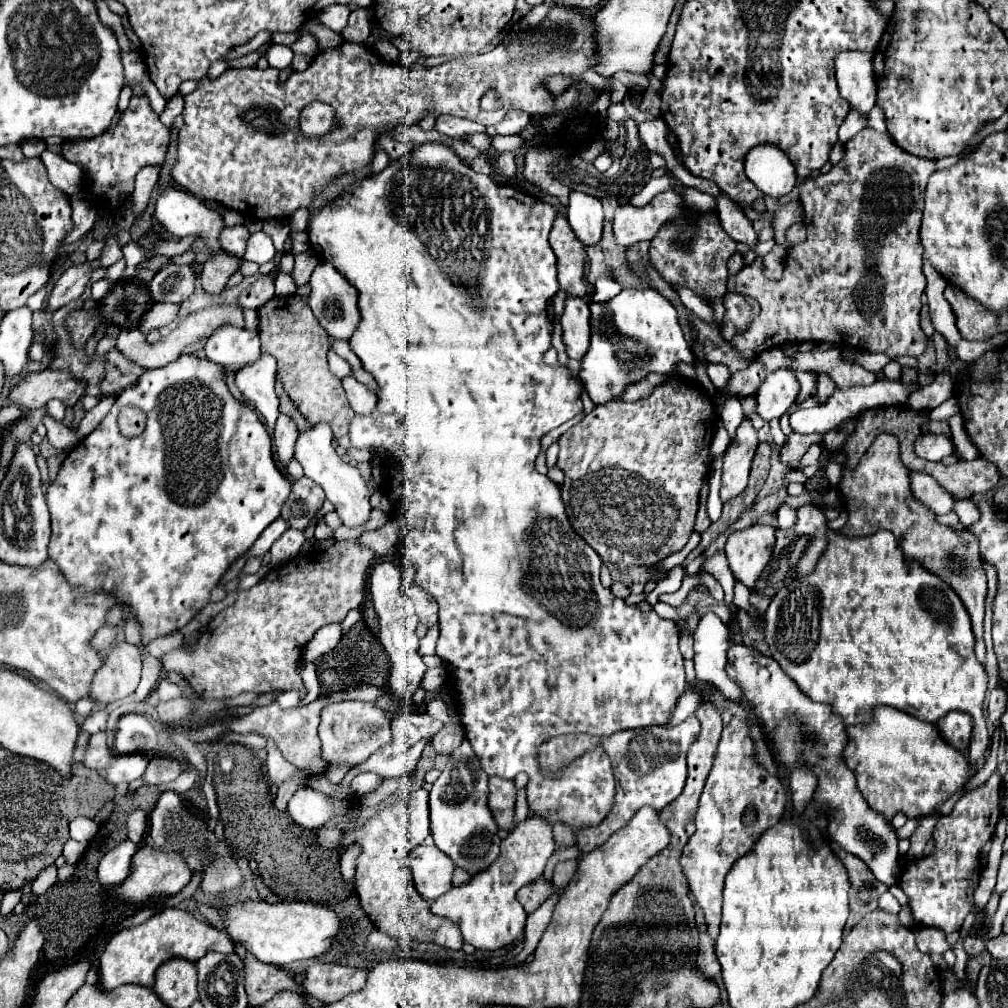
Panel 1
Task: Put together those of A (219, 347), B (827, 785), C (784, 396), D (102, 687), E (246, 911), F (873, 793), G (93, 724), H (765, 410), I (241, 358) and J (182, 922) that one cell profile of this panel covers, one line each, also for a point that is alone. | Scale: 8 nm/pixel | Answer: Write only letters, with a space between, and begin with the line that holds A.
A I
B
C H
D
E
F
G
J

